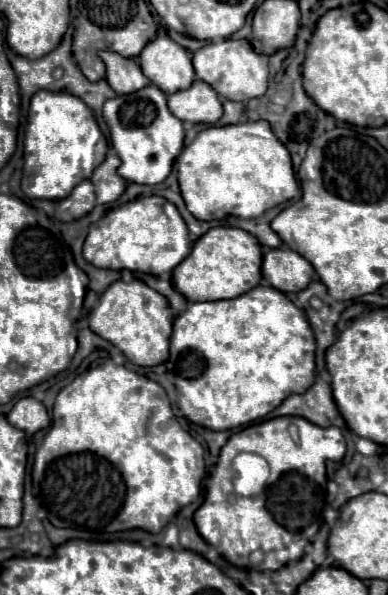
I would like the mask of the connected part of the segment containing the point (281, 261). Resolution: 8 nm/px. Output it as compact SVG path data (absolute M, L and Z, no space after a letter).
M287 247L267 249L263 257L263 279L283 293L299 293L311 283L313 267Z

